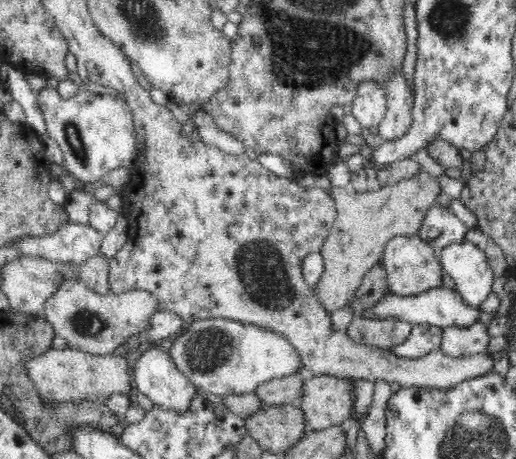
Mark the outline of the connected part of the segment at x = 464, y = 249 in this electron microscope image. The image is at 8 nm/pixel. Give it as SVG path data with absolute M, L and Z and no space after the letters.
M463 239L446 246L442 249L441 266L443 271L448 273L456 284L456 290L460 293L466 306L480 306L488 294L492 292L494 284L494 272L482 250L479 250L472 242Z

